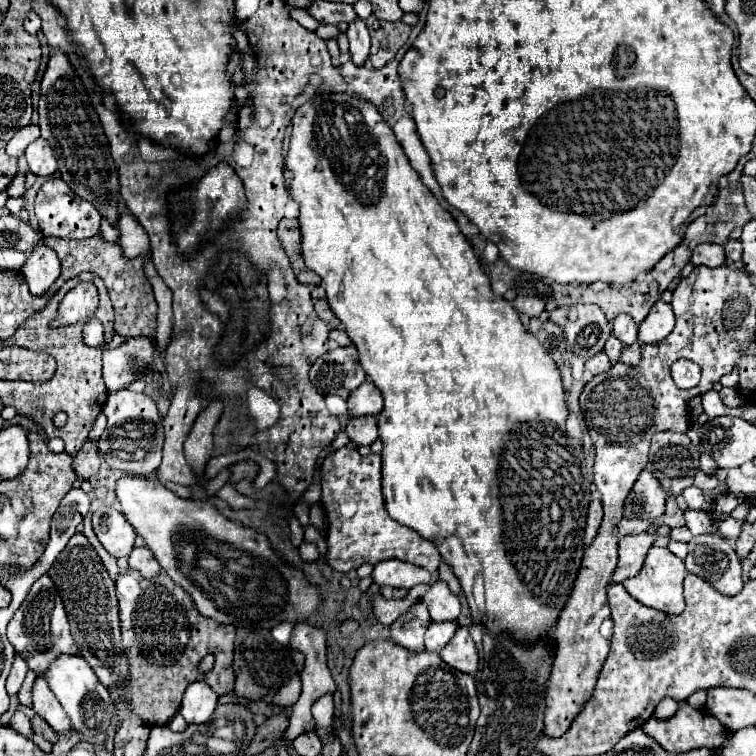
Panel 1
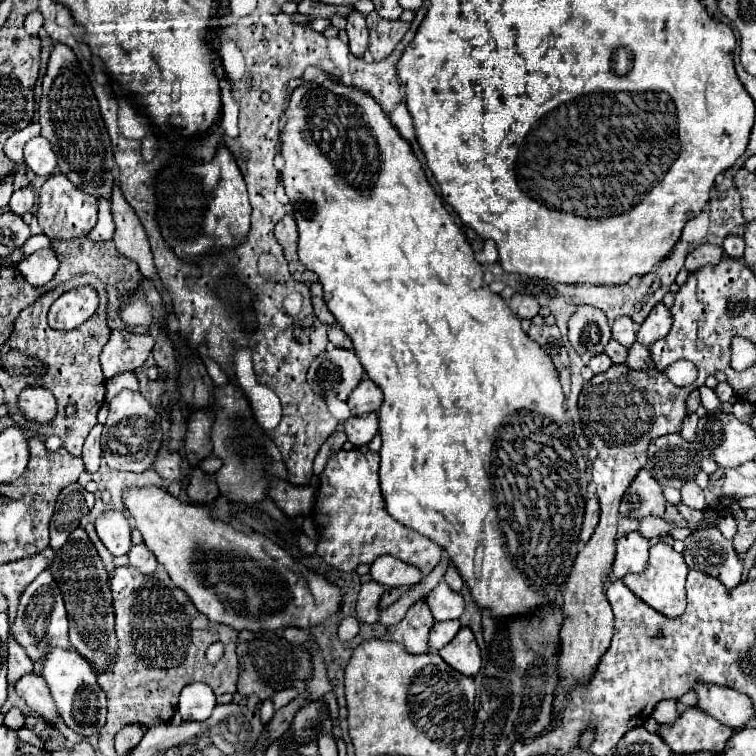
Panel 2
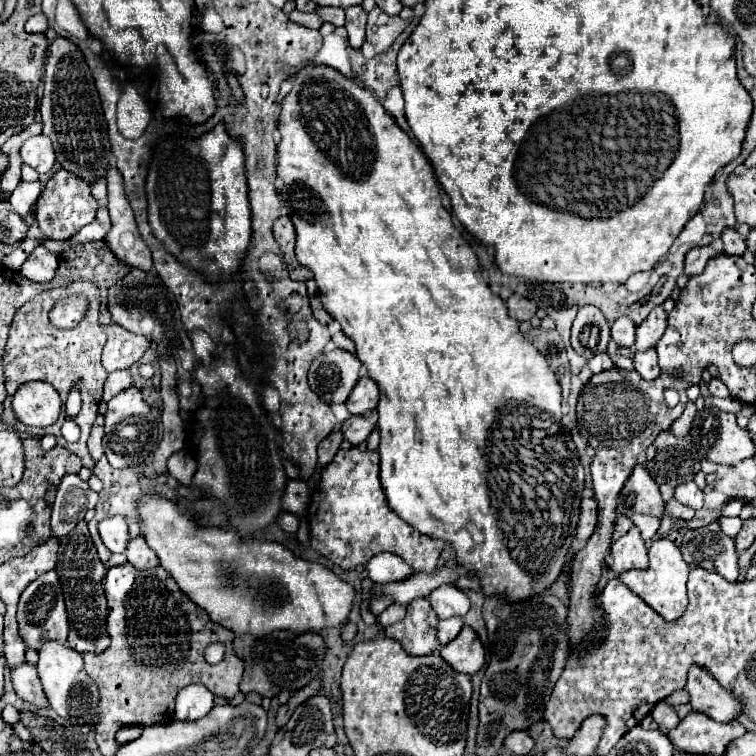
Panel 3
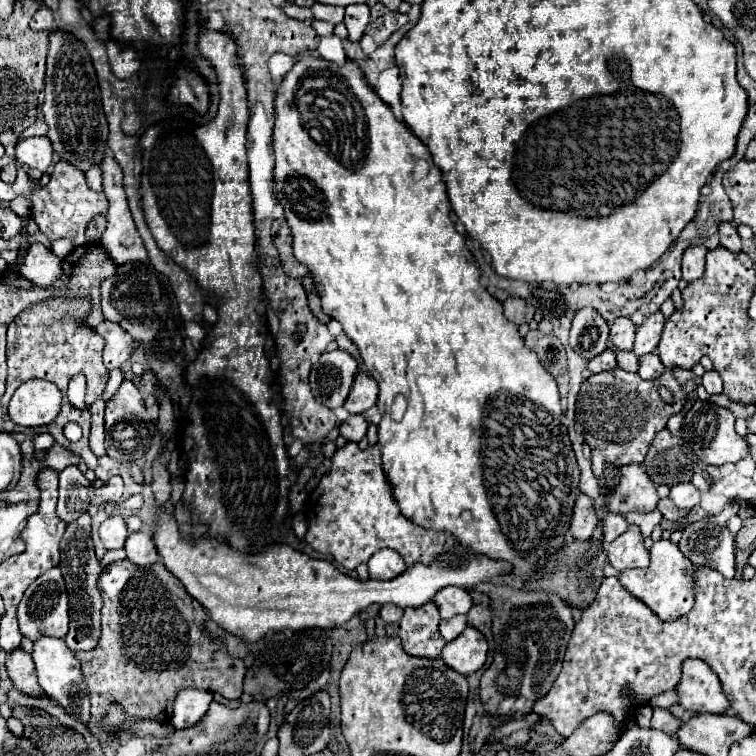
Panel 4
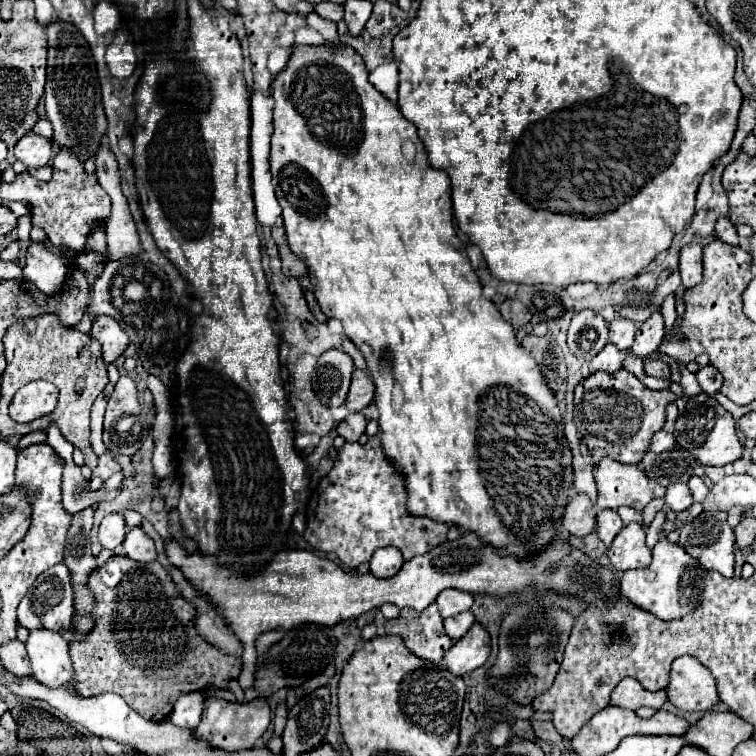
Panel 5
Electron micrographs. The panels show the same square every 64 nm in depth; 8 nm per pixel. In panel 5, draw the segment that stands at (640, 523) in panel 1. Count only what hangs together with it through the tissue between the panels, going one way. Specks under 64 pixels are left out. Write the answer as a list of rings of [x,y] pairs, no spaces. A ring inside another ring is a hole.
[[[604,510],[600,512],[598,516],[598,526],[596,526],[596,532],[600,536],[600,540],[610,546],[612,540],[616,538],[616,534],[624,528],[624,522],[620,520],[620,516],[614,512],[614,510]]]

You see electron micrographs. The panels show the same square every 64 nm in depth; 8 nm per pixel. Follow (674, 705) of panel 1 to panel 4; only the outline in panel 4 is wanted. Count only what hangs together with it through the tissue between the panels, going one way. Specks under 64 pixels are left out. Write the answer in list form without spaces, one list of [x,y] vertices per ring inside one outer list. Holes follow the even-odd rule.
[[[654,708],[654,716],[652,716],[652,728],[662,730],[666,734],[674,734],[678,728],[682,726],[682,722],[666,708]]]

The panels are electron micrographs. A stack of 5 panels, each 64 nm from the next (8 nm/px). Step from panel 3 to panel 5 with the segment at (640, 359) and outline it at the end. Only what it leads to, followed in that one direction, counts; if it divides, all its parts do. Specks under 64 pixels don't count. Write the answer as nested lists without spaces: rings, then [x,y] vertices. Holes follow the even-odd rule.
[[[650,358],[650,360],[646,360],[646,362],[644,362],[644,372],[646,372],[646,376],[670,380],[670,368],[668,368],[660,358]]]

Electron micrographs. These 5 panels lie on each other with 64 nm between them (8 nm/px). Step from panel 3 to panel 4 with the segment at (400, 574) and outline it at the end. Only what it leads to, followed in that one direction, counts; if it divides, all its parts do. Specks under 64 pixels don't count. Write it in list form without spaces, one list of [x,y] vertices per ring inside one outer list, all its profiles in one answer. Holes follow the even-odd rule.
[[[388,548],[376,552],[368,560],[368,574],[370,574],[370,578],[376,578],[376,580],[392,580],[392,578],[400,576],[406,568],[408,566],[404,564],[402,556]]]

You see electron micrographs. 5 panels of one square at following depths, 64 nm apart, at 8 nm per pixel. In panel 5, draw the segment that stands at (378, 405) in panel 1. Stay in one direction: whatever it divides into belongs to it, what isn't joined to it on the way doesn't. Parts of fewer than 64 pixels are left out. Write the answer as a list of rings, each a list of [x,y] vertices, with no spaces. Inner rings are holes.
[[[354,370],[350,392],[346,398],[346,408],[350,412],[360,412],[362,408],[366,408],[372,402],[374,390],[376,390],[374,382],[368,378],[368,374],[364,370]]]

